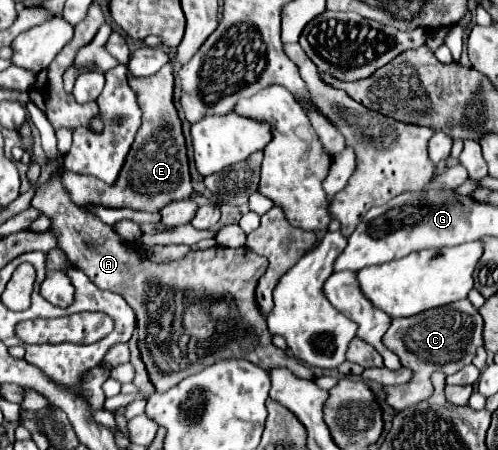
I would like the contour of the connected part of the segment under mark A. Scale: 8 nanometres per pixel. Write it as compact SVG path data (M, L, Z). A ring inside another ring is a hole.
M55 176L49 184L37 188L31 206L41 210L45 216L53 220L51 232L61 232L61 250L67 254L67 258L73 264L77 264L97 288L113 290L121 294L137 312L139 350L157 392L165 392L175 384L179 384L181 380L185 380L187 376L193 376L203 368L215 364L217 360L229 360L229 358L249 360L267 372L273 368L289 368L297 378L315 380L309 366L301 364L293 356L287 356L283 350L273 346L271 334L267 332L267 322L253 300L257 280L267 270L267 260L263 256L251 252L249 248L231 250L231 248L213 246L207 250L195 250L195 252L191 250L187 256L179 260L159 262L159 264L151 262L147 256L137 252L137 248L131 242L125 242L119 234L115 234L111 226L103 224L87 210L73 204L69 200L69 194L61 186L59 176Z

